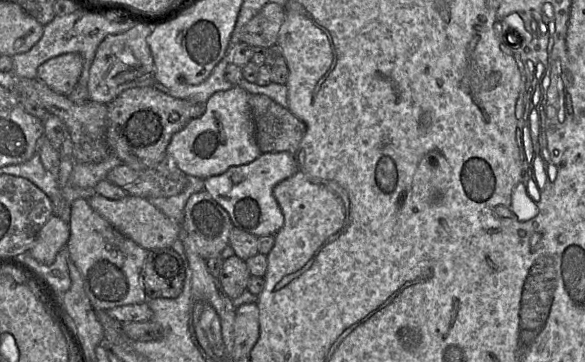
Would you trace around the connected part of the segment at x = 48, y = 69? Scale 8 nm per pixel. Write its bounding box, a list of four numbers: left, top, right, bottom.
[37,53,82,95]

